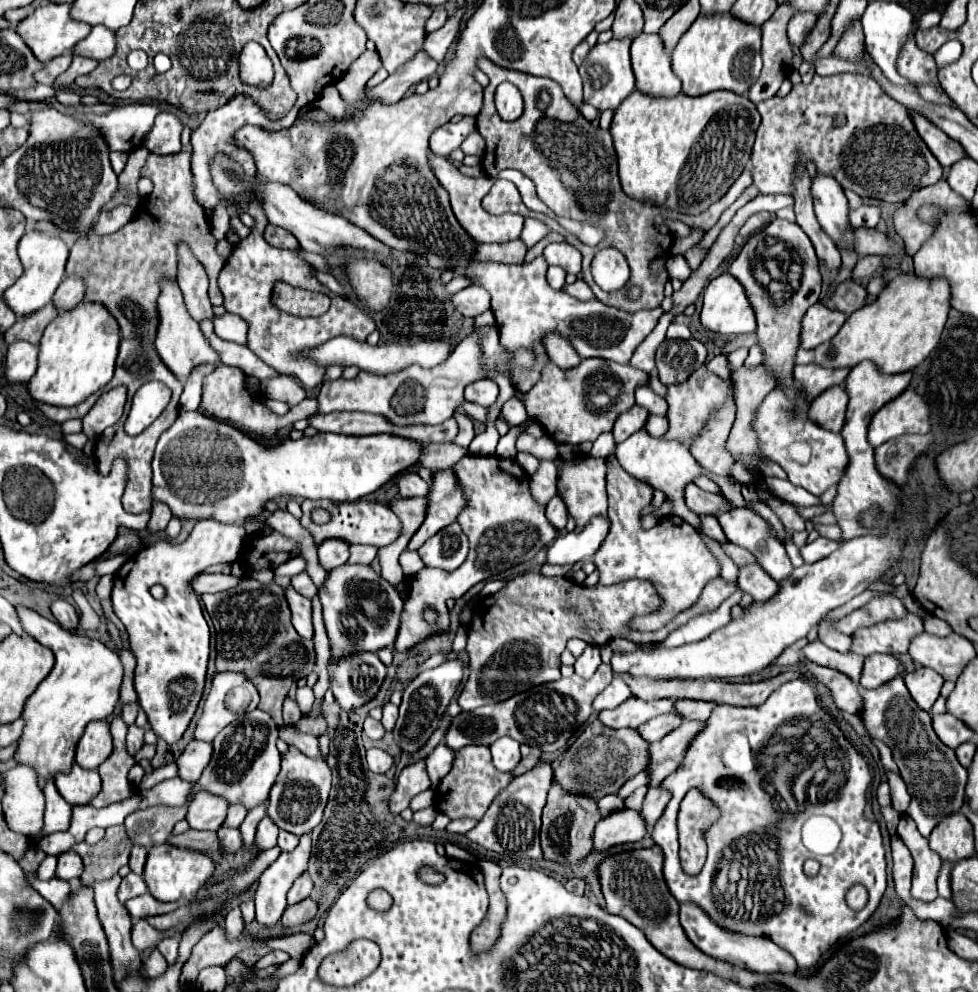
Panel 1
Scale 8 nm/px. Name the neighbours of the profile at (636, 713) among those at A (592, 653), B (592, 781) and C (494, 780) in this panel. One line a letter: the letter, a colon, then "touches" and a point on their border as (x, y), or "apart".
A: apart
B: touches (614, 728)
C: apart

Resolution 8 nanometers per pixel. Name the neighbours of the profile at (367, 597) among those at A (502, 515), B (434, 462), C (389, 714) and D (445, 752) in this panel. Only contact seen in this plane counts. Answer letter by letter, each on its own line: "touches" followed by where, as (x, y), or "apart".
A: touches (400, 623)
B: apart
C: apart
D: apart

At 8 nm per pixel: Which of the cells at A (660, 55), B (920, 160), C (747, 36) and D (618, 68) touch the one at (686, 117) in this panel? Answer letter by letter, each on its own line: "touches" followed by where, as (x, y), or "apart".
A: touches (656, 95)
B: touches (755, 133)
C: touches (713, 90)
D: touches (624, 98)

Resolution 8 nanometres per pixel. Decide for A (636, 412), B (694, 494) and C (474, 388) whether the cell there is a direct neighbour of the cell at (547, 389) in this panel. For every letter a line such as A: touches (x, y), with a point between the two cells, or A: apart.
A: touches (619, 414)
B: apart
C: apart

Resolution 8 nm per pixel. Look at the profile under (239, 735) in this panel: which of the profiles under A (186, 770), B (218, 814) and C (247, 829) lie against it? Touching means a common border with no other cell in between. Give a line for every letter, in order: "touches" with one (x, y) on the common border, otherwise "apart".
A: touches (207, 764)
B: touches (213, 793)
C: touches (257, 804)

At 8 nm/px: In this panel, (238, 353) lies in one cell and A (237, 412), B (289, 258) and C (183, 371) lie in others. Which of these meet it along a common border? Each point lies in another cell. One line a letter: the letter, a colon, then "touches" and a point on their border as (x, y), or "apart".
A: touches (235, 366)
B: touches (262, 360)
C: touches (210, 342)

